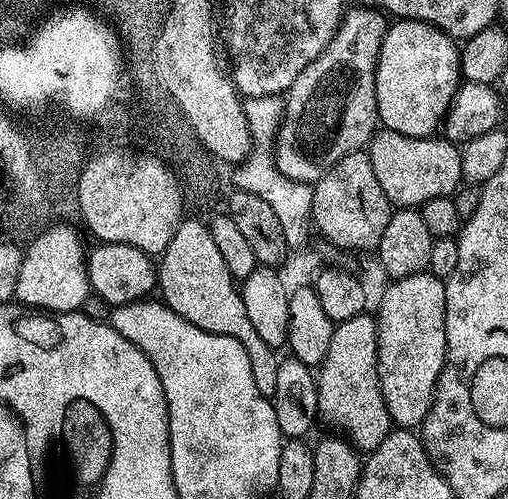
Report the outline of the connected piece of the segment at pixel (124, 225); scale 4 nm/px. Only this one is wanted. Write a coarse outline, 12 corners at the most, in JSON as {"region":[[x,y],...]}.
{"region":[[105,150],[78,182],[105,244],[162,254],[185,215],[159,155]]}

